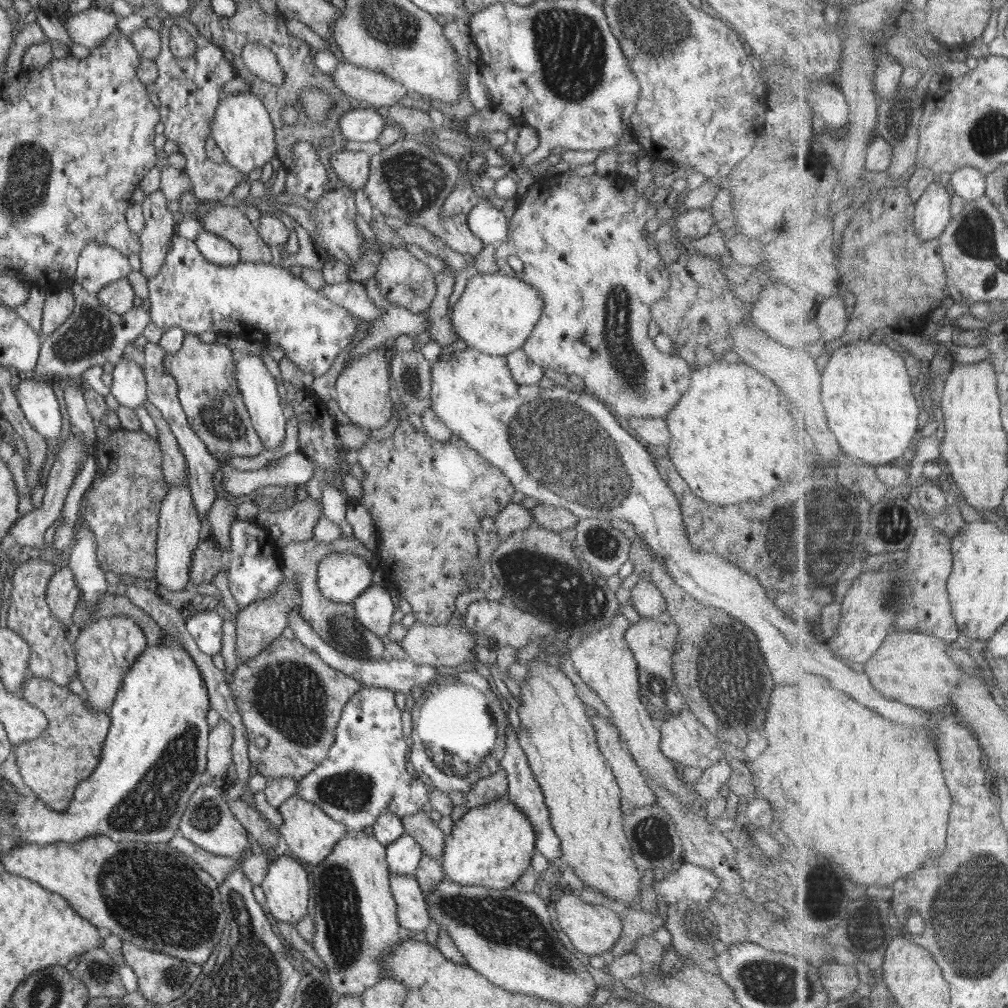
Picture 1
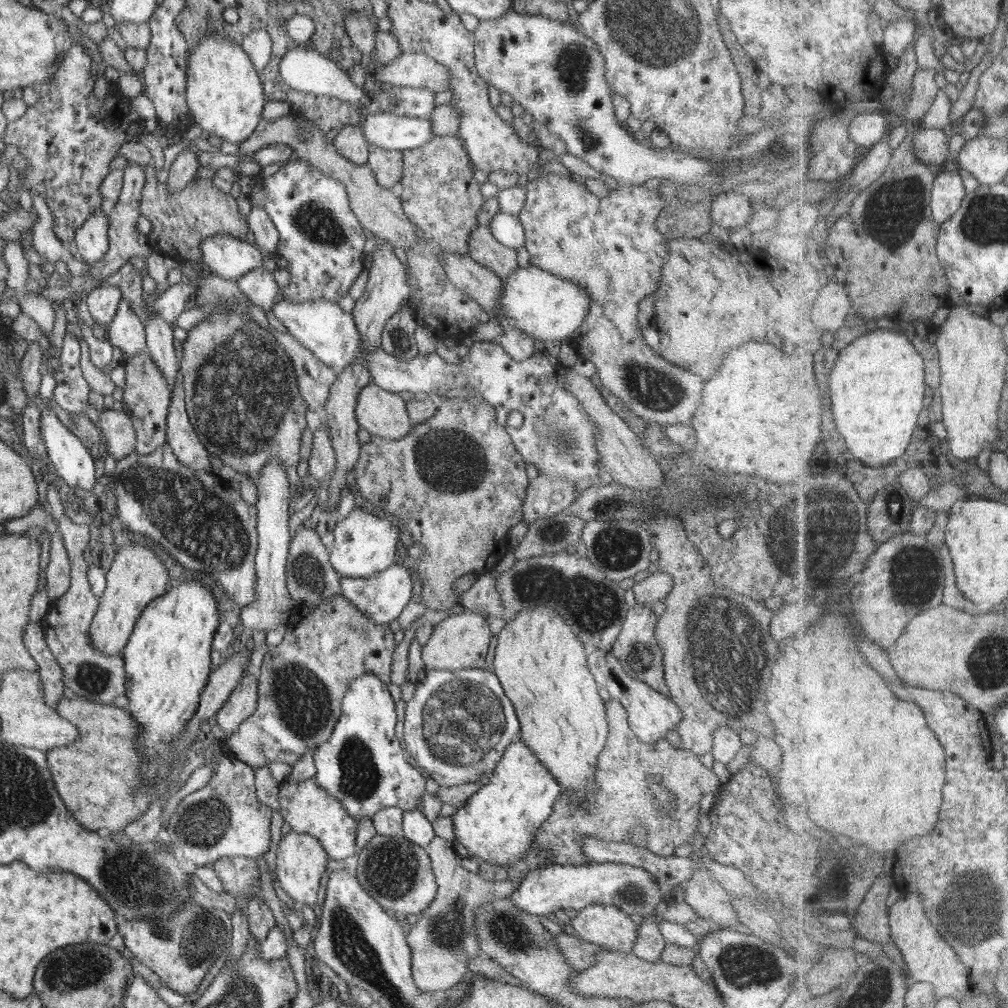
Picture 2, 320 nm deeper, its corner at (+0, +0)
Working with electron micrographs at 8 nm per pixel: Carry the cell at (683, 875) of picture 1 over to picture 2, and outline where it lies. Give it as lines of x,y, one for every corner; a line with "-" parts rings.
554,862
527,873
518,888
508,897
520,910
538,916
550,914
552,909
556,912
570,906
574,910
580,910
600,903
616,905
635,918
646,919
654,914
656,906
660,904
661,893
665,893
662,884
650,873
650,869
618,863
561,865

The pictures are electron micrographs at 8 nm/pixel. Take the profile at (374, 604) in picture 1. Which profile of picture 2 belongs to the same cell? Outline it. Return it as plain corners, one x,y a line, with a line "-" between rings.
394,564
387,570
378,572
368,578
344,578
340,577
341,594
346,597
356,608
366,613
372,620
380,625
388,626
388,623
406,608
412,596
412,576
409,568

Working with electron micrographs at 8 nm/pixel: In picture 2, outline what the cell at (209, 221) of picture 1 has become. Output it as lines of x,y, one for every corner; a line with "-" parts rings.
196,176
182,190
175,193
169,193
166,183
150,177
141,194
139,211
147,216
152,224
148,234
150,244
158,242
165,256
169,250
188,261
200,261
202,256
200,246
205,238
226,233
245,240
249,229
238,211
236,199
230,193
218,189
211,179

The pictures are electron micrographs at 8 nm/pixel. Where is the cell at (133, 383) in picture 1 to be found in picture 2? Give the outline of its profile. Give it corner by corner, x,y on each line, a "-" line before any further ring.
120,300
120,306
108,327
108,342
122,349
124,352
122,362
138,356
140,352
146,352
145,325
135,314
128,300

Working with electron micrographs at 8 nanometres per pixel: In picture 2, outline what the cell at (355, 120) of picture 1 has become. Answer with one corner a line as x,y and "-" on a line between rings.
380,111
365,115
363,135
370,145
390,151
404,151
424,146
433,136
430,118
395,115

